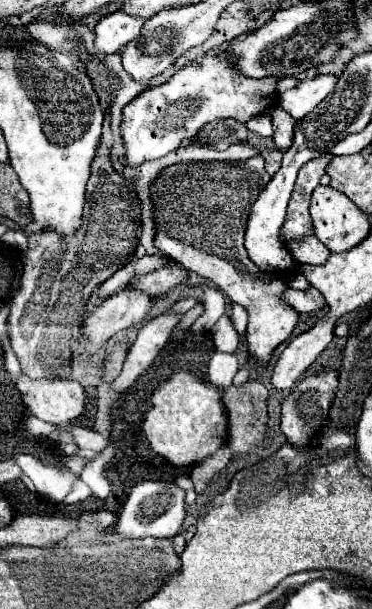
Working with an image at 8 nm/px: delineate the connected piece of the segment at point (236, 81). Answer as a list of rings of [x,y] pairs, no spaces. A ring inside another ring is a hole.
[[[228,52],[206,54],[204,60],[184,66],[166,84],[144,90],[124,106],[122,136],[126,144],[126,162],[136,166],[144,160],[162,158],[188,144],[208,122],[220,118],[234,118],[244,124],[250,118],[264,114],[268,108],[272,110],[278,106],[276,88],[278,78],[274,76],[258,80],[240,74],[228,60]]]

